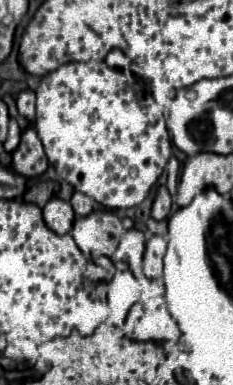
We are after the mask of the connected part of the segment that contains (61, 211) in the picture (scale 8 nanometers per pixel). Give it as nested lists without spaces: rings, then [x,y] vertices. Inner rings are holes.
[[[52,198],[46,206],[44,206],[44,222],[48,224],[48,228],[56,234],[66,234],[70,232],[72,224],[74,224],[74,212],[70,202],[64,202],[60,198]]]

